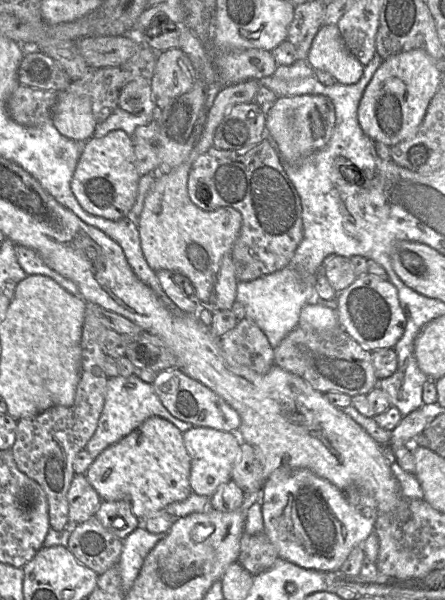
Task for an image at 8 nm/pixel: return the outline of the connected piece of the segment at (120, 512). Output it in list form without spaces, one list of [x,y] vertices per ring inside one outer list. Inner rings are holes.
[[[102,500],[94,517],[117,538],[124,540],[139,525],[128,500]]]

